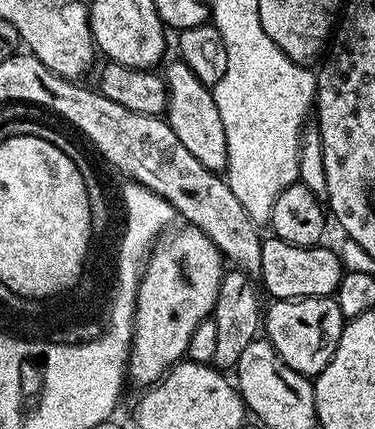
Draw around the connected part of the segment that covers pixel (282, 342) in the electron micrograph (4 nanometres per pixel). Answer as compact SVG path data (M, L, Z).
M335 295L307 296L297 300L272 300L262 316L263 335L278 350L284 362L309 378L320 375L342 338L346 317L338 306Z

